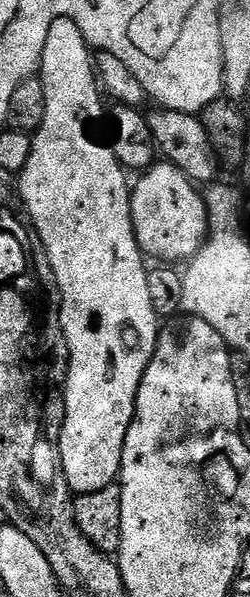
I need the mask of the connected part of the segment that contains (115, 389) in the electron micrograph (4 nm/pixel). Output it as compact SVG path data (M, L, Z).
M55 18L46 32L46 48L42 48L38 77L42 88L46 92L46 112L42 116L42 124L34 132L30 160L26 160L26 168L20 171L18 182L18 198L30 219L36 236L44 245L44 251L48 257L48 263L52 269L52 275L56 278L56 292L60 296L60 327L64 333L64 342L68 345L68 372L64 375L62 393L64 395L64 421L60 427L60 469L63 481L73 495L98 492L98 488L106 488L113 485L119 479L120 466L122 465L122 452L126 444L128 429L132 423L132 417L136 411L136 397L138 388L142 384L142 376L150 364L150 360L156 351L156 339L160 337L162 329L161 319L154 312L154 304L150 304L150 292L146 288L146 276L149 267L144 266L146 256L140 251L136 243L134 228L132 227L132 195L130 193L130 178L114 152L108 147L107 141L96 139L92 131L92 125L101 121L102 106L100 110L100 98L102 90L98 85L98 75L94 65L94 54L87 40L82 36L82 28L74 24L69 18Z

